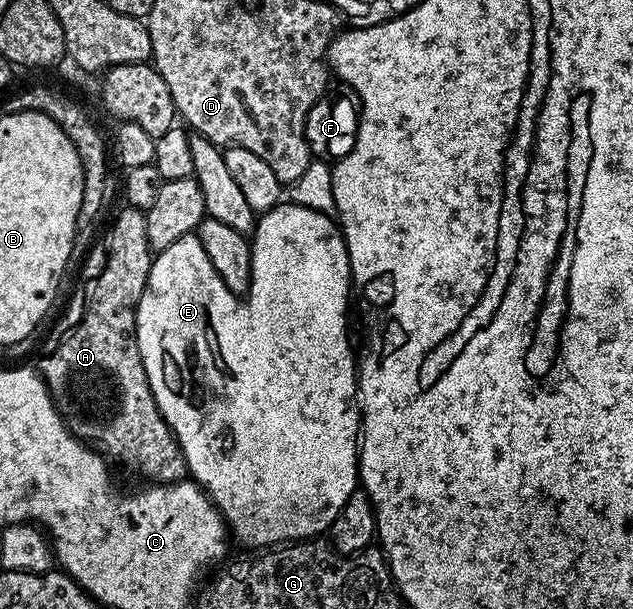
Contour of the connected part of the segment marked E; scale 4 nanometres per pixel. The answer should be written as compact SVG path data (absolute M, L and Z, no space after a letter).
M289 201L279 202L278 206L265 212L257 220L256 226L252 232L252 242L250 245L250 256L252 257L252 281L250 289L245 296L244 301L239 296L234 295L228 289L228 285L224 285L224 281L220 281L220 277L216 273L216 269L212 269L212 261L208 261L208 253L204 253L204 245L200 245L197 234L185 235L180 237L180 241L176 241L176 245L168 245L168 249L157 252L153 256L150 264L150 272L148 273L148 281L144 293L140 297L140 305L136 313L136 337L138 338L138 348L140 349L140 357L144 361L144 373L148 373L148 385L154 394L156 405L160 409L162 419L169 426L174 436L178 438L178 444L182 450L182 456L186 462L186 469L189 478L197 483L218 508L231 536L234 535L242 543L247 543L250 547L258 547L254 549L270 549L275 545L289 545L295 541L303 539L313 539L321 536L323 533L329 532L332 521L336 521L336 513L340 513L340 509L344 509L344 501L348 501L348 497L352 497L354 491L360 487L360 468L358 466L358 452L360 450L360 407L355 402L358 393L358 372L356 370L356 355L350 352L350 339L346 336L346 298L351 298L352 284L350 281L350 258L346 252L346 240L343 239L339 224L325 211L317 211L311 207L304 205L296 205Z

